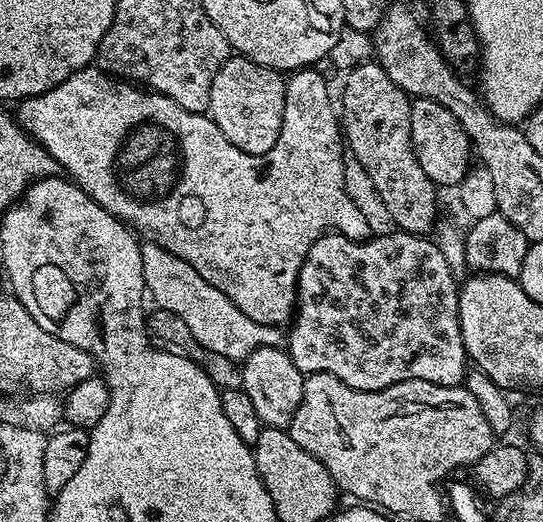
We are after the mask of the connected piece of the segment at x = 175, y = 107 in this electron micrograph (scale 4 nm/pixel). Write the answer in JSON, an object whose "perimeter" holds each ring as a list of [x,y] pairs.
{"perimeter":[[[97,66],[81,68],[76,74],[60,82],[60,86],[21,101],[17,105],[16,119],[26,131],[27,136],[31,136],[36,143],[44,146],[44,150],[48,150],[48,154],[57,162],[59,169],[69,174],[74,183],[88,193],[101,208],[117,216],[131,229],[139,233],[140,231],[147,232],[150,235],[147,237],[153,243],[159,244],[163,250],[170,252],[183,265],[194,268],[196,274],[200,274],[200,278],[208,282],[208,286],[216,286],[220,294],[236,302],[236,306],[240,306],[240,310],[244,310],[244,314],[248,314],[252,322],[286,326],[296,315],[298,275],[302,269],[302,263],[306,261],[308,250],[327,230],[350,230],[346,228],[362,228],[366,224],[365,214],[358,209],[357,202],[346,193],[346,164],[342,161],[344,137],[340,127],[340,116],[336,111],[335,101],[334,104],[330,101],[330,88],[326,85],[325,78],[317,72],[318,70],[314,66],[300,68],[286,80],[284,122],[280,126],[280,138],[276,138],[276,146],[272,146],[268,154],[259,156],[244,154],[244,150],[232,146],[232,142],[224,138],[220,126],[216,126],[216,122],[211,120],[209,115],[184,110],[184,106],[172,102],[172,98],[163,96],[161,92],[143,90],[133,83],[111,76],[109,72],[103,72]]]}

